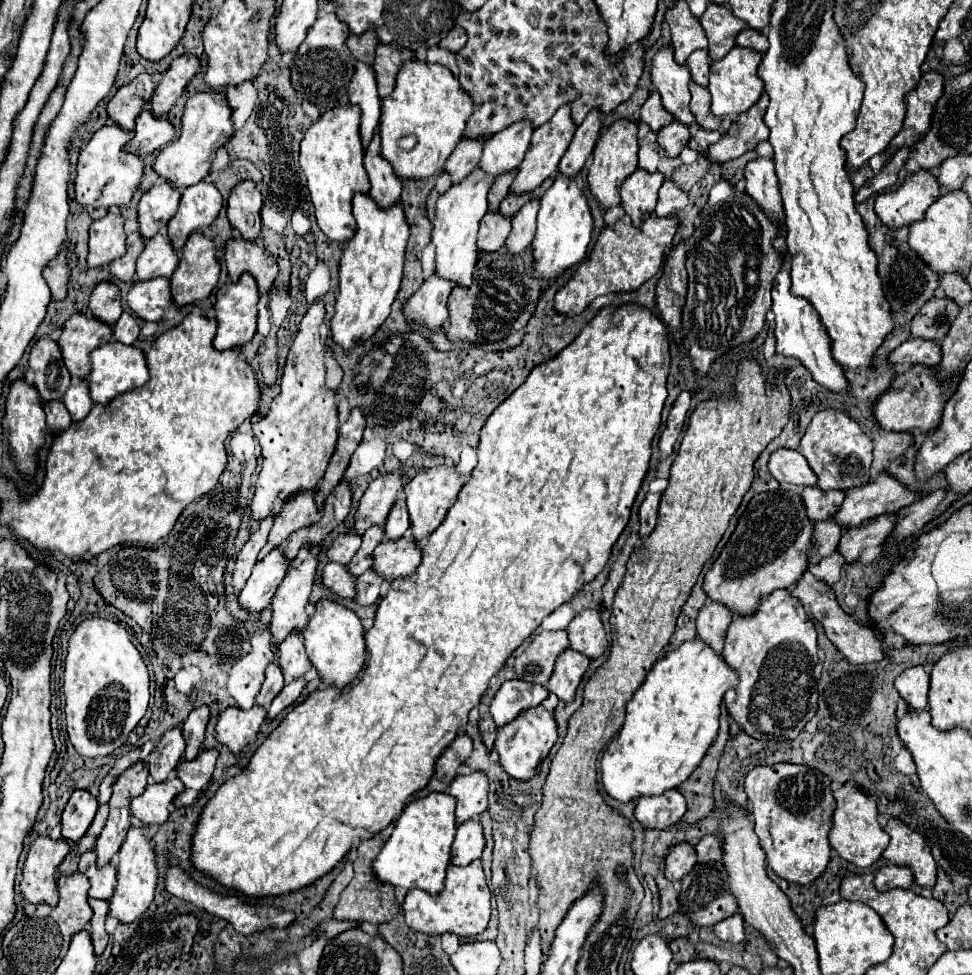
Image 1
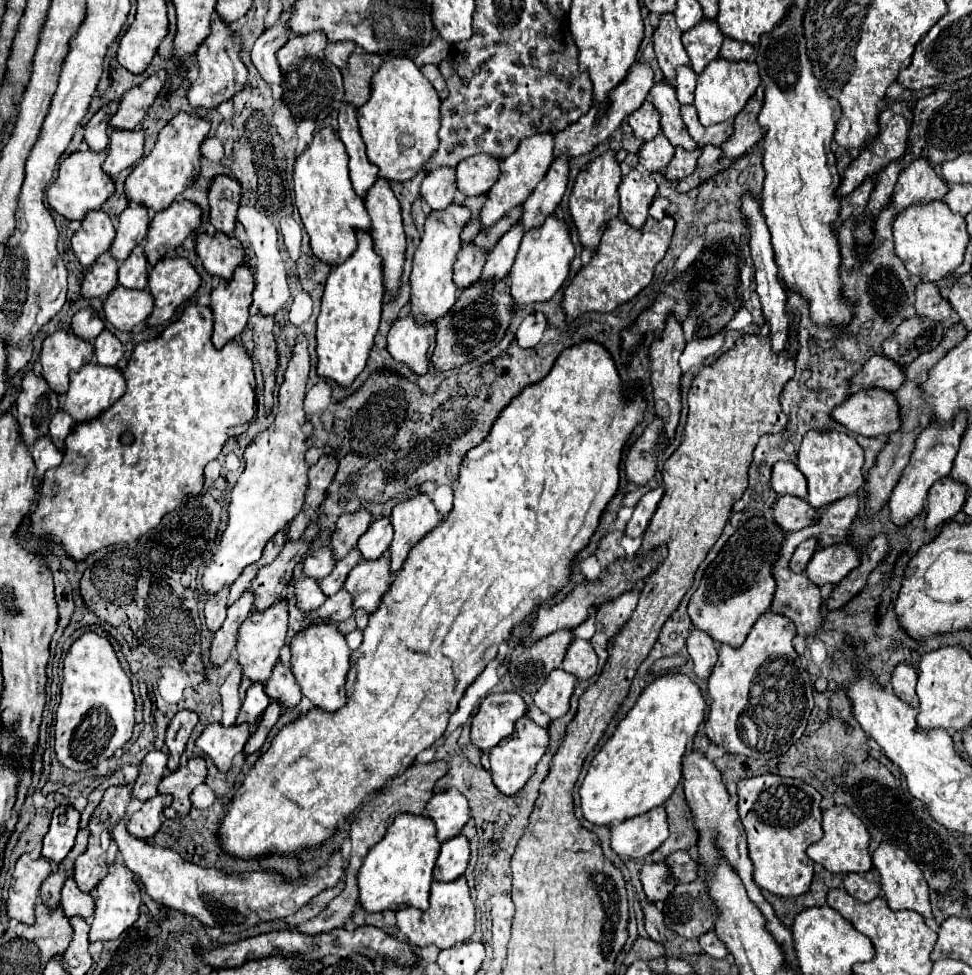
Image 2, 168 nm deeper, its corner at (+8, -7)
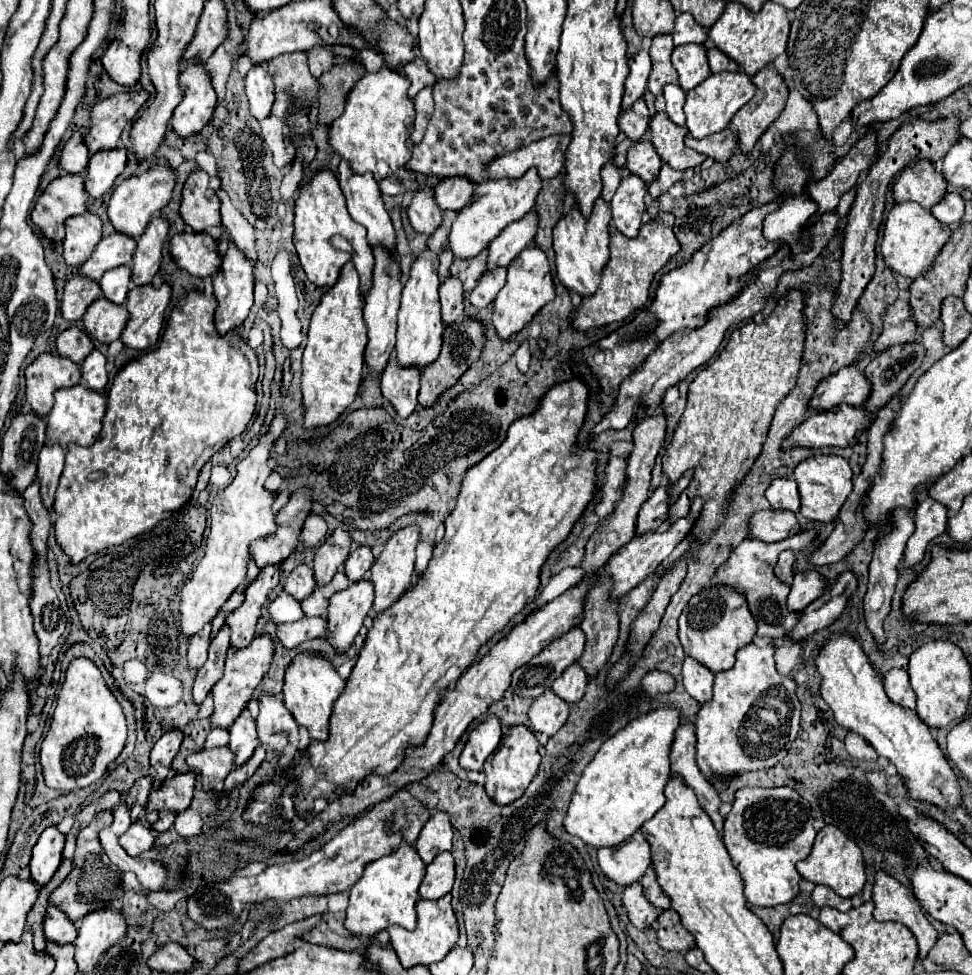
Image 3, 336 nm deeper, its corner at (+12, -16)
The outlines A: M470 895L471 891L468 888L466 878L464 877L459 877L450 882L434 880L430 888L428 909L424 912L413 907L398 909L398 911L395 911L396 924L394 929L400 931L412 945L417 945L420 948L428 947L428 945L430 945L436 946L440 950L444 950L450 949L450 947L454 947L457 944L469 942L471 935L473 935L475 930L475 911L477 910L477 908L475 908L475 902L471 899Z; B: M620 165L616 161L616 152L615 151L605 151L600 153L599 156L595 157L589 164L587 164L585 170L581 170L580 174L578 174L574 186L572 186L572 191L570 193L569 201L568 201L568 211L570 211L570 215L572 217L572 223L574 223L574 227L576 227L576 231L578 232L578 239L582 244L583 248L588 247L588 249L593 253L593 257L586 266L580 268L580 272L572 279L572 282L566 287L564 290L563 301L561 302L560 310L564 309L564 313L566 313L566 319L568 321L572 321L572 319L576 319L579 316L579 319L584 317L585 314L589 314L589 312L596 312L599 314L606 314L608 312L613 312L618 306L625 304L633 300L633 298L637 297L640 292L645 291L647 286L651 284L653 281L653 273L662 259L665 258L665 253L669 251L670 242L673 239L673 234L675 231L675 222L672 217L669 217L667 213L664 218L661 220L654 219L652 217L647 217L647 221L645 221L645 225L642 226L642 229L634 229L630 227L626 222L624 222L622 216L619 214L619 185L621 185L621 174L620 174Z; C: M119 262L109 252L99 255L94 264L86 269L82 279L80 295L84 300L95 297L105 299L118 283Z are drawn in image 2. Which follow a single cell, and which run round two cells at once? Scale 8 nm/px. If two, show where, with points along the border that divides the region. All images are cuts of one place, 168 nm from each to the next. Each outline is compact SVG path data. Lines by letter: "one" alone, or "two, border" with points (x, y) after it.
A: one
B: two, border (619, 215), (614, 216), (605, 225), (594, 254)
C: one

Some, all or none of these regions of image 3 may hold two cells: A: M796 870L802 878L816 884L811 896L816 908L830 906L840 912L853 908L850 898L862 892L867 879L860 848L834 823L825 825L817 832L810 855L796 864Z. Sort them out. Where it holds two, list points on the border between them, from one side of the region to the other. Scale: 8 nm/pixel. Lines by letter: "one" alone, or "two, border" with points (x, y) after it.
A: two, border (816, 885), (820, 883), (829, 885), (844, 897), (849, 898)

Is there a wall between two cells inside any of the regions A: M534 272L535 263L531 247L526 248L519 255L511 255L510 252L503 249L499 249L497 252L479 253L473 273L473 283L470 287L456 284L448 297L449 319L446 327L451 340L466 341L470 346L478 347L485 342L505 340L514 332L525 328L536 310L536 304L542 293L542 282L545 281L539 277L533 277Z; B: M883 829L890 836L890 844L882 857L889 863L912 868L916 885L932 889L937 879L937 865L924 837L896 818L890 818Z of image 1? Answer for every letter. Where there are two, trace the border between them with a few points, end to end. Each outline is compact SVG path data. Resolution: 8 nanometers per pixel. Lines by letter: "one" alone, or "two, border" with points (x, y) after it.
A: one
B: one

